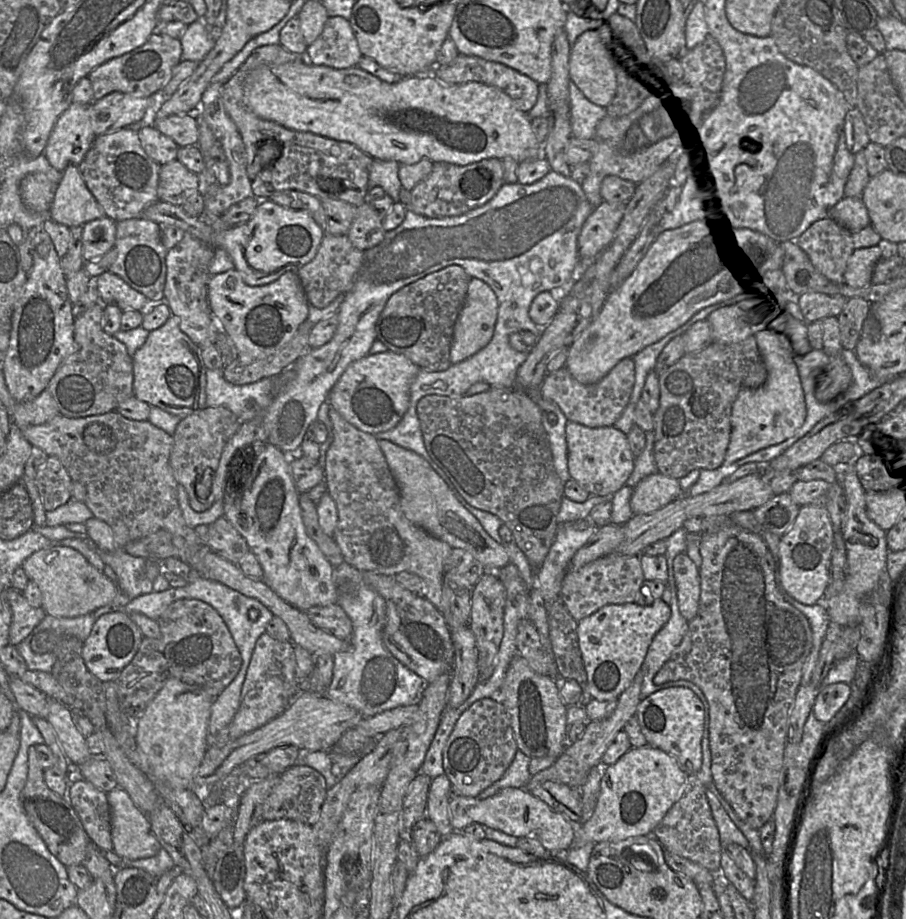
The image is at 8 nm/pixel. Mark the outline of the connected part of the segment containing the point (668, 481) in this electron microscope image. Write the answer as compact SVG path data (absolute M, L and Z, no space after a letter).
M660 472L651 474L633 488L631 510L633 514L650 514L681 498L683 493L678 479Z

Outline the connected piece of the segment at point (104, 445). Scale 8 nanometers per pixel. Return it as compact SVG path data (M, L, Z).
M117 411L79 418L58 414L45 424L27 426L21 432L33 447L40 448L48 456L57 457L71 479L85 487L84 504L95 518L111 527L116 548L124 548L129 541L160 529L169 531L173 536L181 536L189 545L204 543L195 530L186 525L178 503L178 483L169 463L173 437L148 420L131 420Z

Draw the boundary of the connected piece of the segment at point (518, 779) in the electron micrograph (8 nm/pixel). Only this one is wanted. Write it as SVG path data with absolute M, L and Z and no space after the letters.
M518 749L513 761L503 776L485 790L480 792L476 798L485 799L506 787L525 788L528 780L531 777L528 770L530 760L531 758L529 756L525 755L521 750Z

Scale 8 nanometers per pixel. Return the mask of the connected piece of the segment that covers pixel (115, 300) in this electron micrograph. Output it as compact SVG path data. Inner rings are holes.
M108 270L94 279L94 285L102 304L115 304L122 311L145 311L150 305L142 293Z

